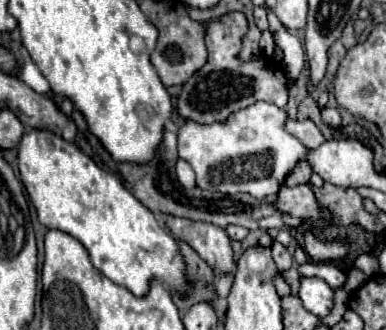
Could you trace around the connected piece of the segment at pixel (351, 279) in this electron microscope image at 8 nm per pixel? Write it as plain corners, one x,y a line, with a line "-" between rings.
352,269
352,271
348,273
348,281
346,281
344,289
346,289
348,293
354,293
354,289
358,289
364,281
366,281
366,275
364,275
360,269

